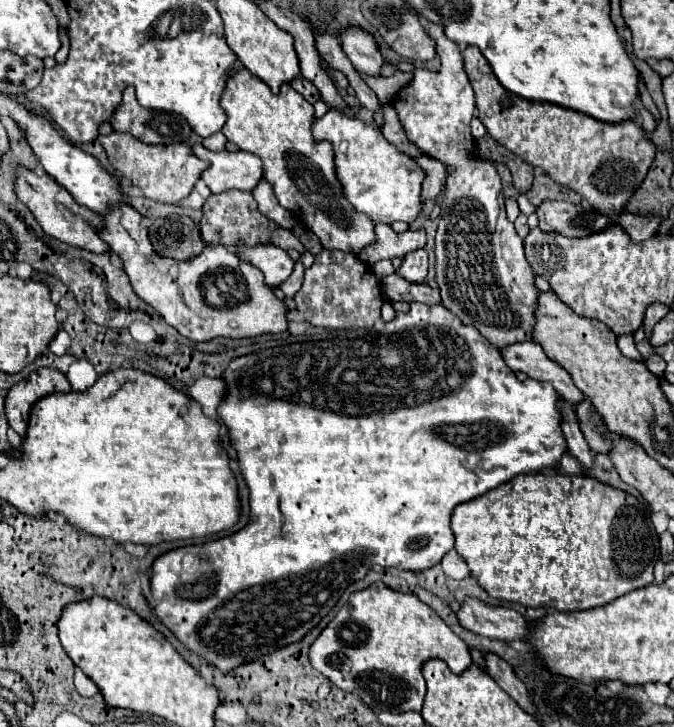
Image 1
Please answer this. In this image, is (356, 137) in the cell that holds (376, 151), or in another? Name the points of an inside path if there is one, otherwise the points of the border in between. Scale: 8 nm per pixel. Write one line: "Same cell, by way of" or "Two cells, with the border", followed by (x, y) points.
Same cell, by way of (364, 148)

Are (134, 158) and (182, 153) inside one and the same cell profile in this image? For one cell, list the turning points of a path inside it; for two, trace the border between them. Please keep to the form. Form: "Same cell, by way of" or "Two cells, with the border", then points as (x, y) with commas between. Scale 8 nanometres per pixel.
Same cell, by way of (150, 163), (164, 156), (173, 162)

